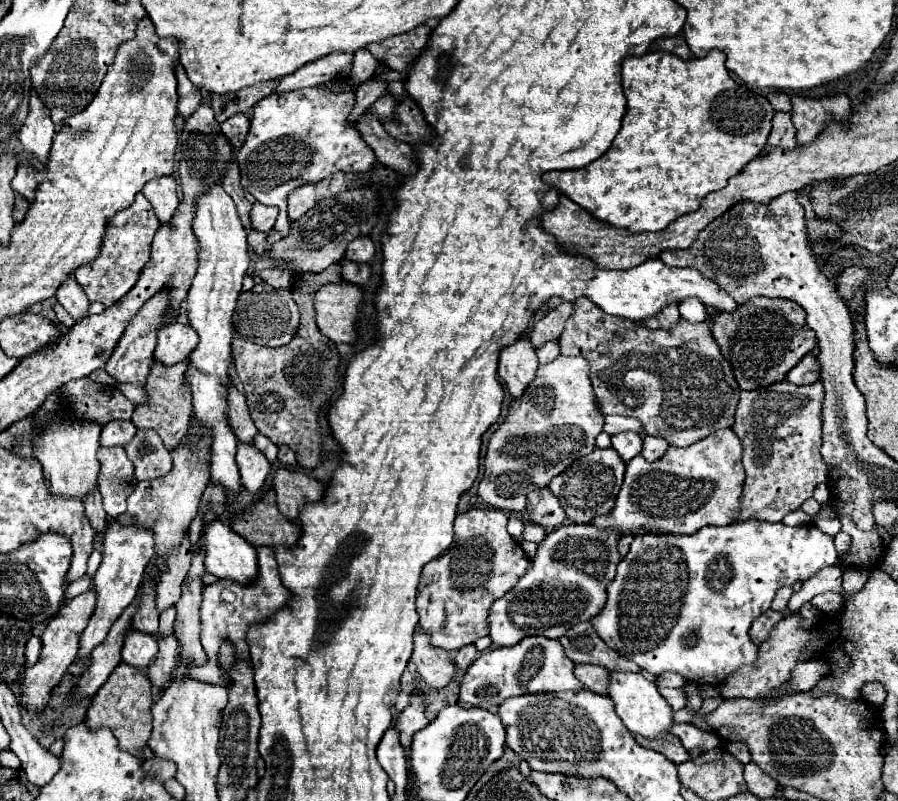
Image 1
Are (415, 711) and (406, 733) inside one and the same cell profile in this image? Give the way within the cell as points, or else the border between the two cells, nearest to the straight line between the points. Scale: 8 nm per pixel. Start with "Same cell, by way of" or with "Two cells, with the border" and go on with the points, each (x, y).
Same cell, by way of (415, 722)

